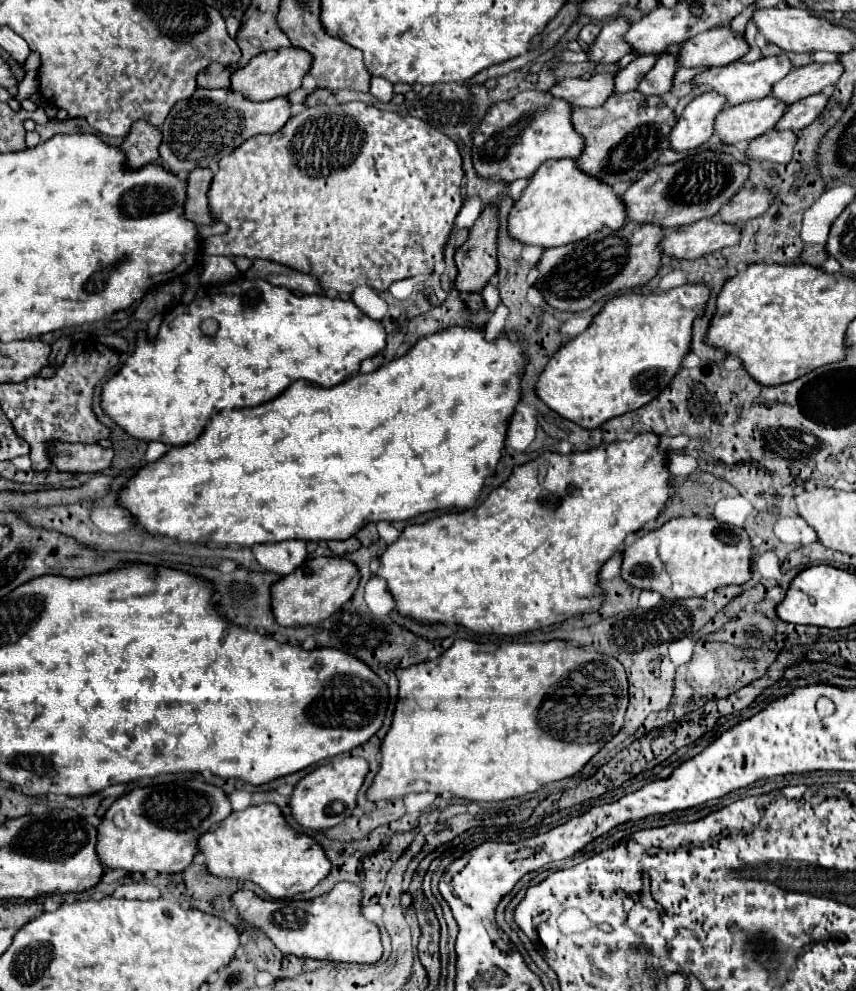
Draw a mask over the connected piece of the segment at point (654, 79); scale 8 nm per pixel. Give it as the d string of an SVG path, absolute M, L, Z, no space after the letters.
M670 55L658 57L652 71L648 71L648 75L644 75L644 79L640 81L640 91L644 95L666 95L668 91L672 91L676 71L678 63L674 57Z

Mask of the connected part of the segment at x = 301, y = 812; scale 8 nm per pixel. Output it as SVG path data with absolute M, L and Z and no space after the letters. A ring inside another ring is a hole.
M344 757L344 759L334 759L326 765L320 765L318 769L302 777L292 793L292 803L290 803L296 821L308 829L328 829L342 823L342 819L350 817L358 807L356 797L368 771L370 767L366 759Z

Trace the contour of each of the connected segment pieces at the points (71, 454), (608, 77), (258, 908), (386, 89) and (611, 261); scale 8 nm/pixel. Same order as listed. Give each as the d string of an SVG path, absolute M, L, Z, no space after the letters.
M52 443L50 459L58 471L66 473L98 473L112 465L114 449L82 443Z
M596 73L590 79L562 79L550 93L556 97L564 97L574 107L600 107L614 93L614 79L616 73Z
M338 883L330 893L308 901L262 899L252 891L236 891L232 901L240 917L260 927L282 953L342 963L376 963L382 957L380 929L362 915L362 889L354 883Z
M374 77L372 79L372 85L370 85L370 93L376 97L376 99L380 99L380 101L384 101L384 103L388 103L390 99L392 99L392 83L388 81L388 79L384 79L384 77Z
M628 223L624 229L618 231L602 227L580 243L546 249L538 263L540 277L534 285L542 291L544 299L560 311L590 309L600 297L632 289L654 279L662 259L662 239L664 229L654 223Z

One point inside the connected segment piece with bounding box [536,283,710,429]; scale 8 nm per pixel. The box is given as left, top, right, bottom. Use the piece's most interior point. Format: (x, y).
(634, 347)

